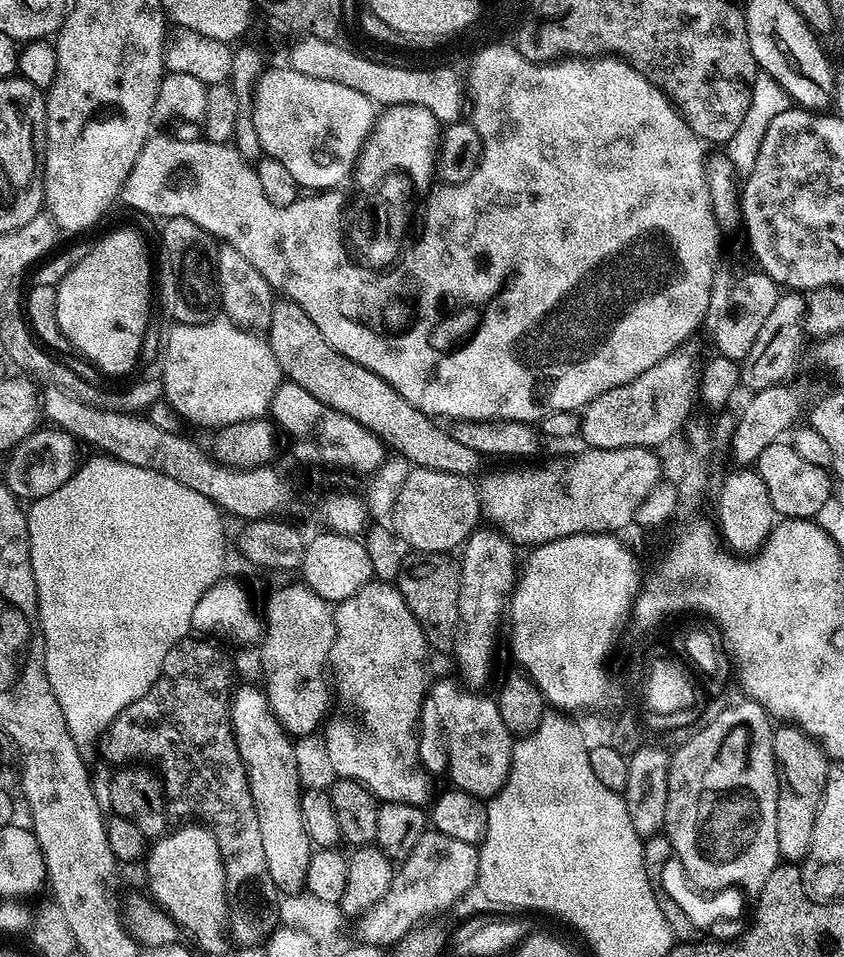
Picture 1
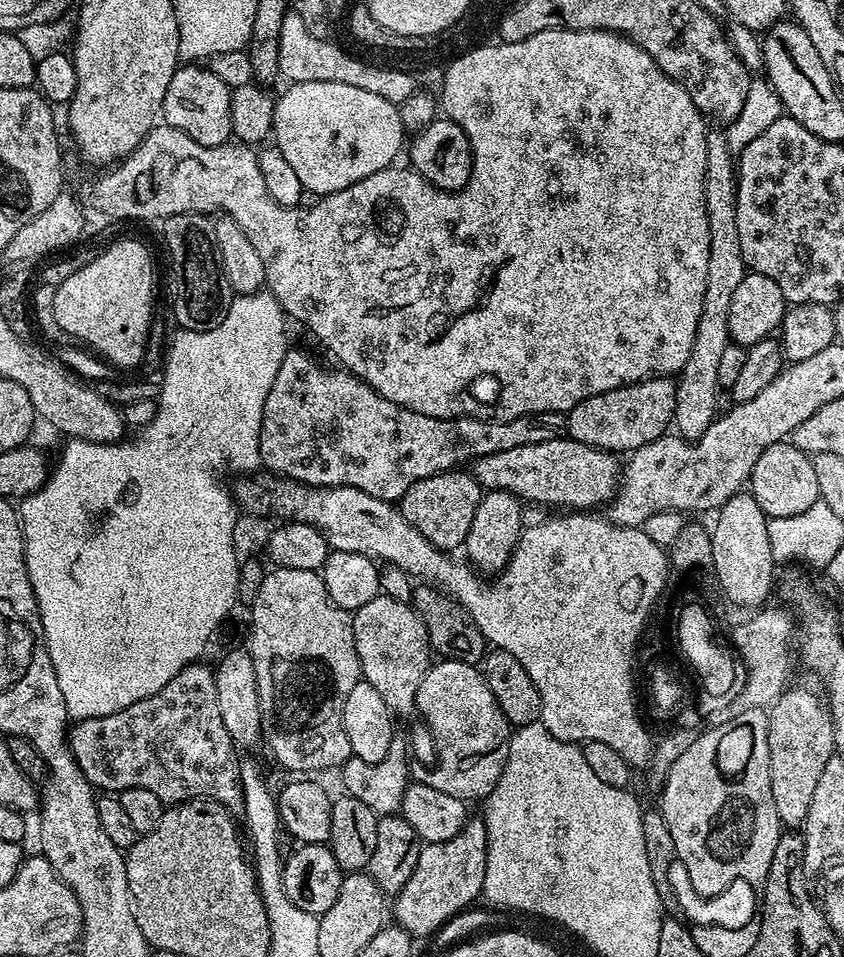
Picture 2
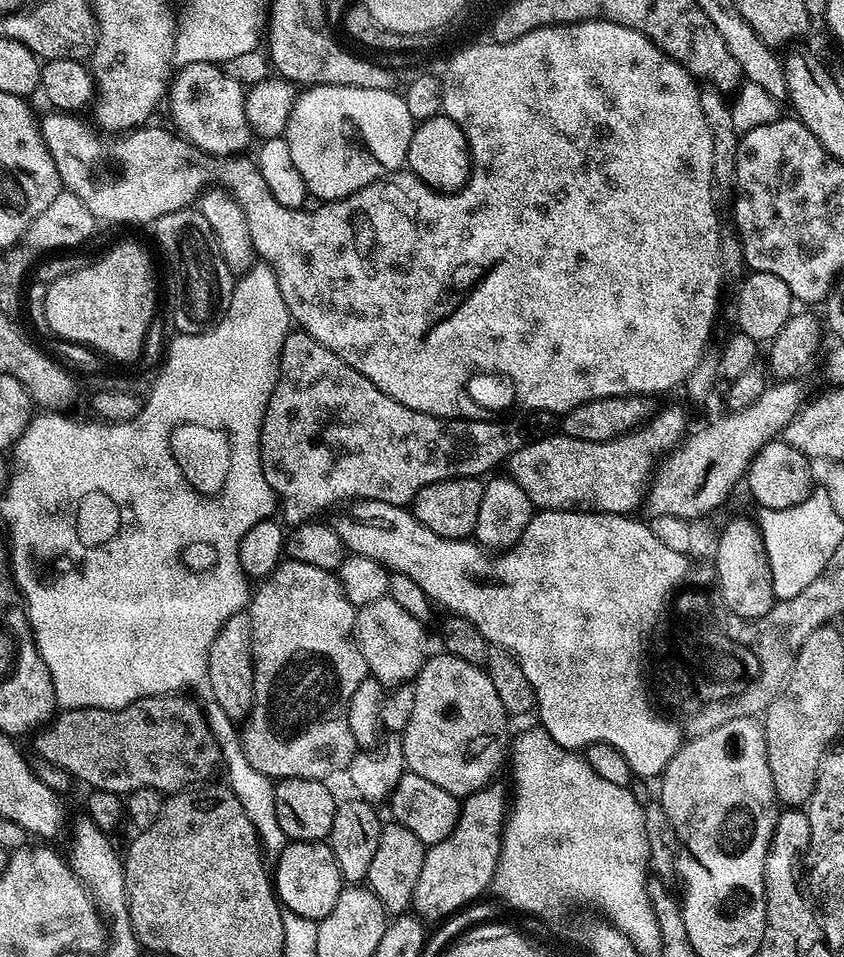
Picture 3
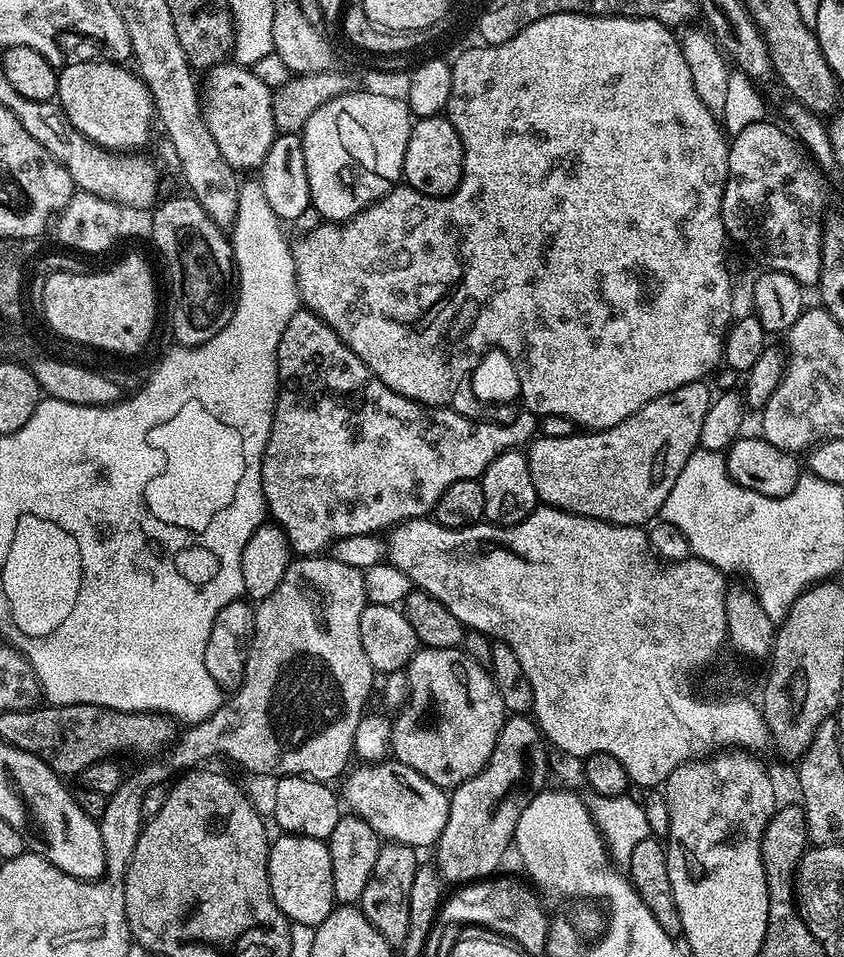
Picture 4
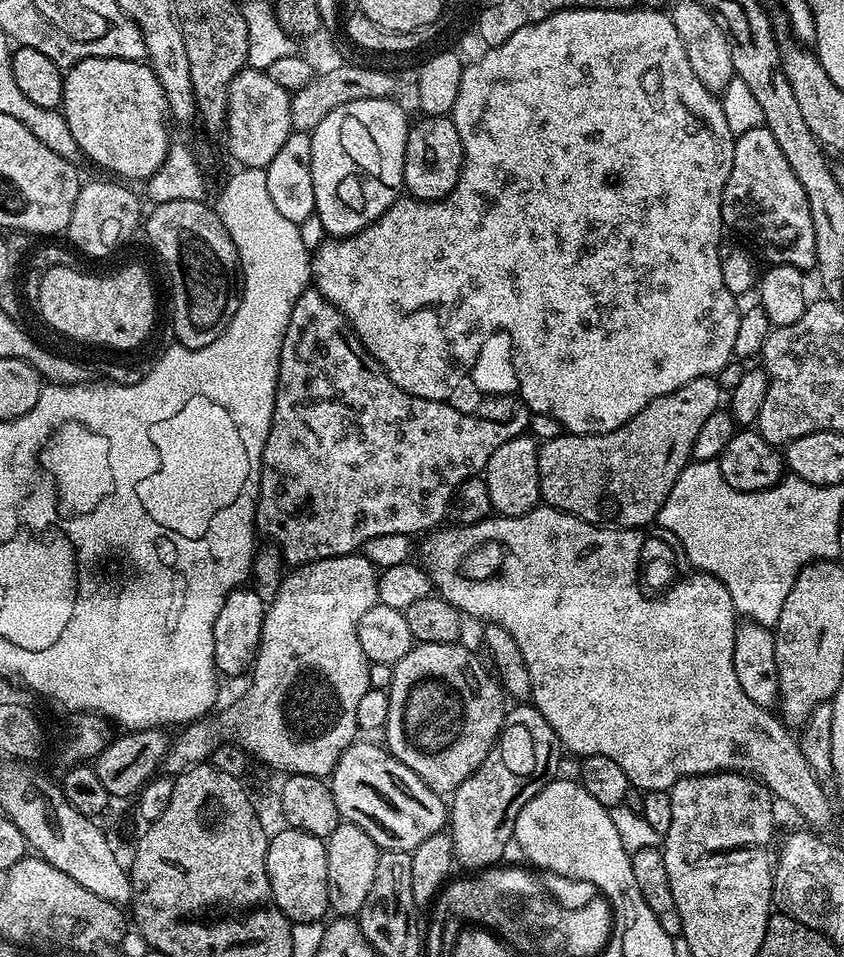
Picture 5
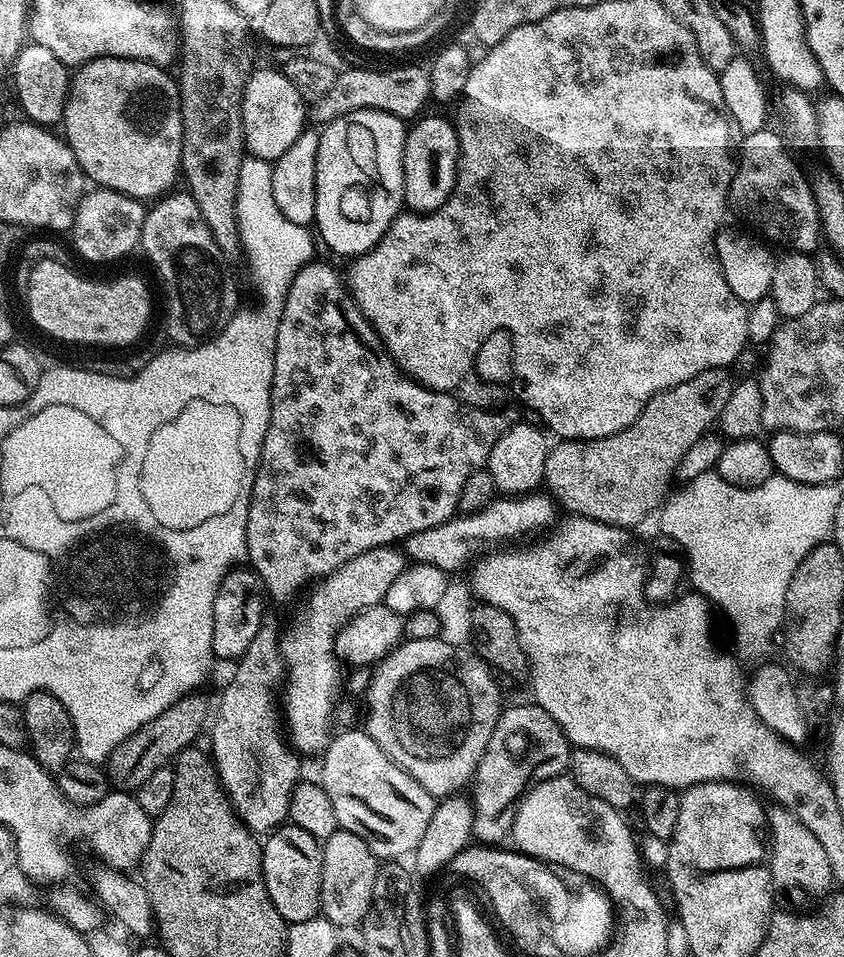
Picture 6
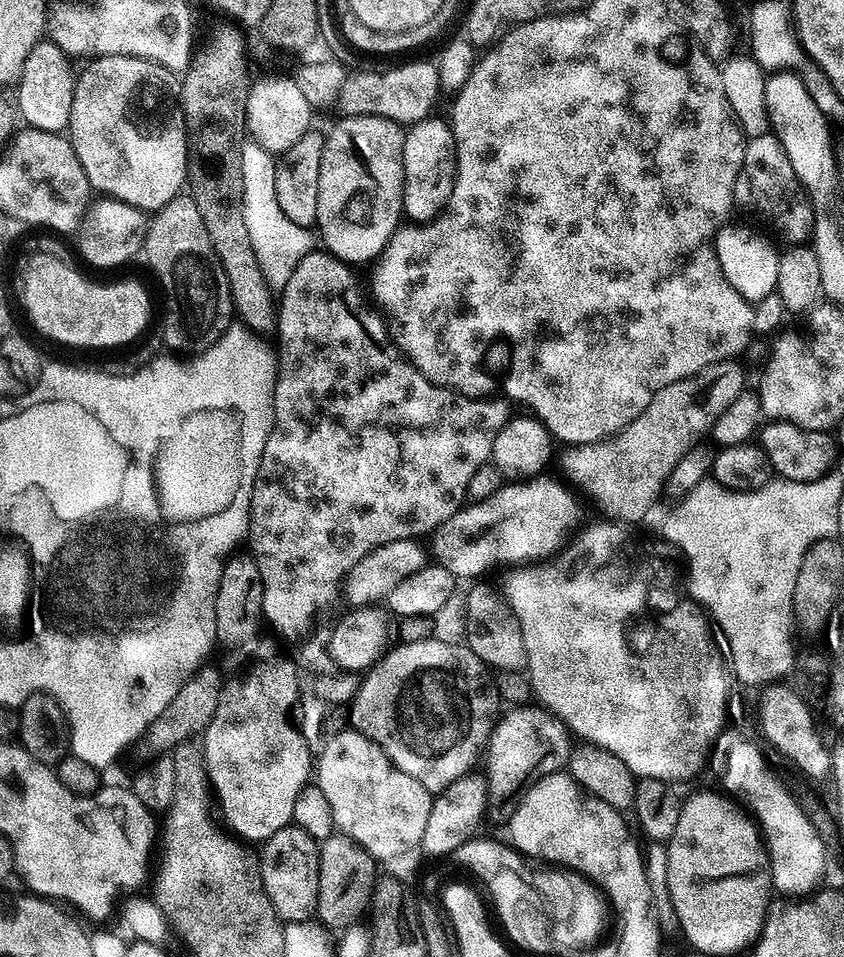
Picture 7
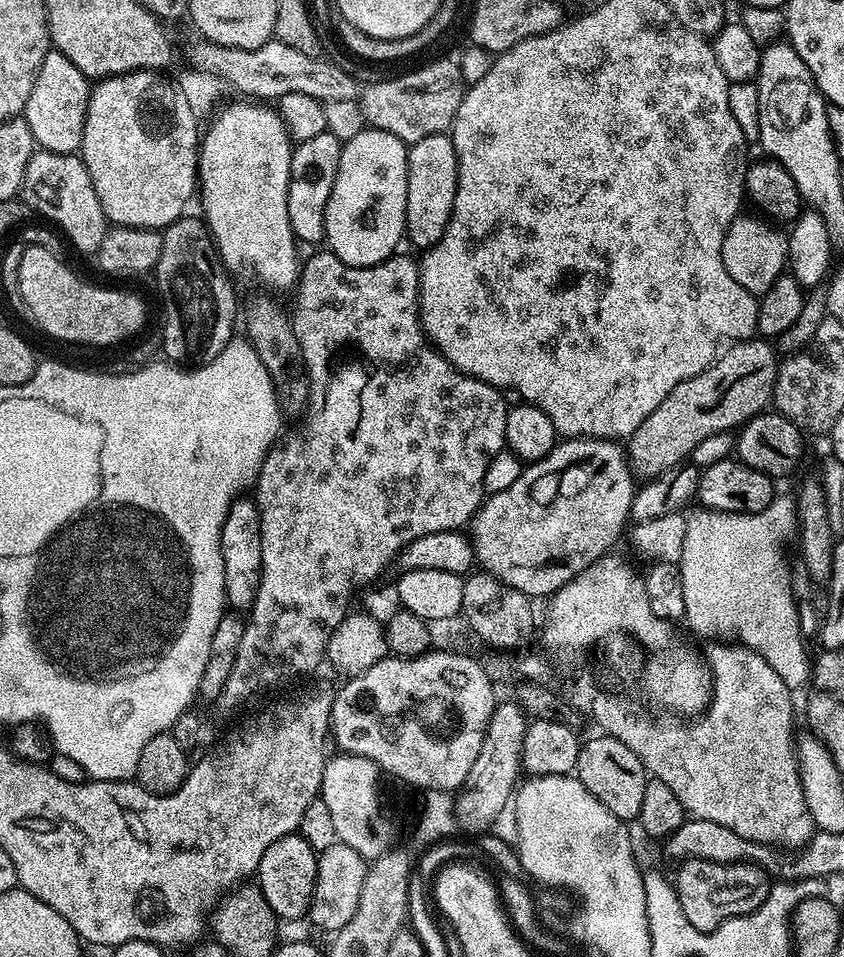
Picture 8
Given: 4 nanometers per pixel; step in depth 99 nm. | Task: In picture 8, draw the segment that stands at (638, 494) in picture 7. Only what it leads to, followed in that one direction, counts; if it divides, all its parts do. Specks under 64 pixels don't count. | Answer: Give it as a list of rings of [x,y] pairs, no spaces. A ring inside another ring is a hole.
[[[767,339],[741,340],[733,343],[705,372],[674,386],[674,390],[670,390],[666,398],[662,398],[662,406],[658,406],[658,410],[654,410],[654,414],[650,414],[650,418],[646,418],[646,422],[642,422],[642,426],[638,426],[638,430],[634,430],[627,441],[626,455],[633,473],[644,482],[655,480],[662,473],[685,463],[698,442],[706,442],[706,438],[719,432],[739,429],[753,416],[760,415],[769,407],[776,385],[777,367],[778,352]]]

